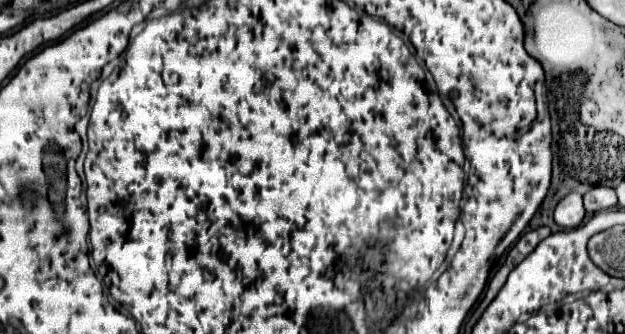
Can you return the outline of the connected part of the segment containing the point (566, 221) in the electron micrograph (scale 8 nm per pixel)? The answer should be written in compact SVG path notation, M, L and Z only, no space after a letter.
M569 194L565 196L557 208L555 208L555 222L561 228L573 228L579 226L585 218L585 208L583 208L583 198L581 194Z

